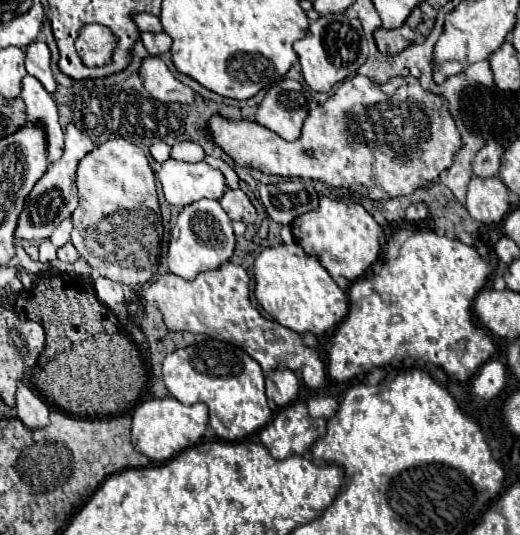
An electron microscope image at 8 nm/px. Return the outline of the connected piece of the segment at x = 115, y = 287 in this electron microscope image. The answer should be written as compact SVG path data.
M99 276L99 278L95 280L95 292L97 292L97 298L99 298L103 304L107 304L109 308L119 306L119 304L125 302L121 284L117 284L117 282L109 280L109 278Z

